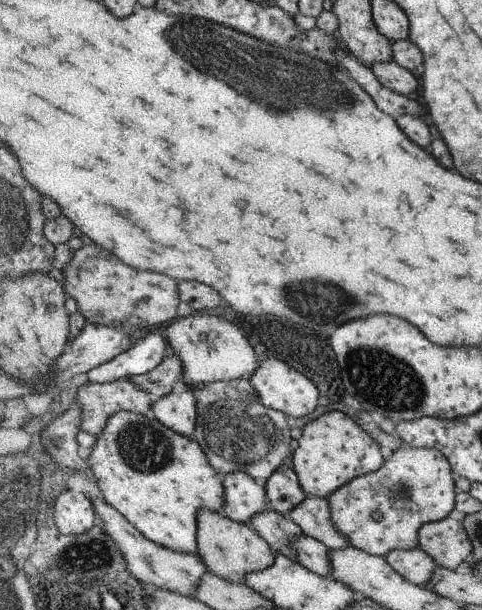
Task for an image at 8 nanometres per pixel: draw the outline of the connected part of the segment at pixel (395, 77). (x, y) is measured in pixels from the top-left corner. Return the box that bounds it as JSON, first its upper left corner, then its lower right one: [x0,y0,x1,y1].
[371,62,419,97]

